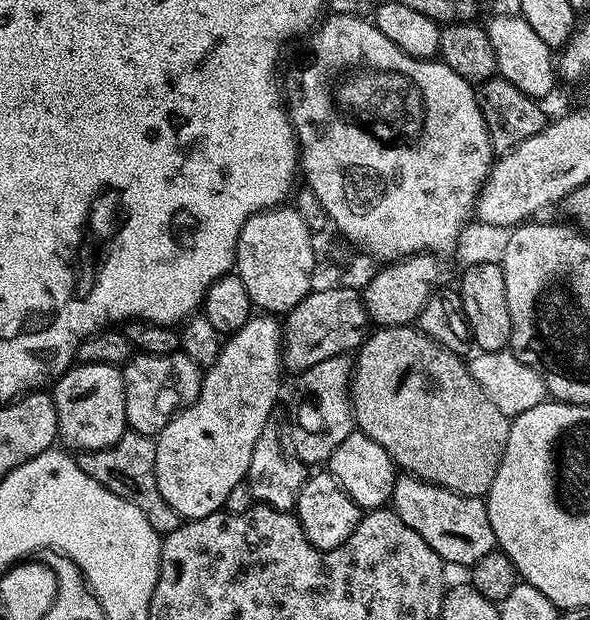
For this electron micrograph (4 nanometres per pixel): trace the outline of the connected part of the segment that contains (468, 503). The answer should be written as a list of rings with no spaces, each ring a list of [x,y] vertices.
[[[403,475],[395,482],[390,504],[401,520],[413,527],[413,531],[417,531],[417,535],[421,535],[421,539],[425,539],[425,543],[429,543],[429,547],[433,547],[433,551],[437,551],[439,558],[448,566],[472,567],[497,549],[487,514],[487,503],[482,497],[462,497],[439,485]]]

